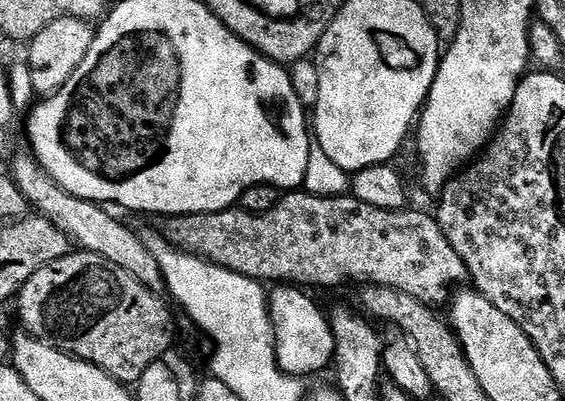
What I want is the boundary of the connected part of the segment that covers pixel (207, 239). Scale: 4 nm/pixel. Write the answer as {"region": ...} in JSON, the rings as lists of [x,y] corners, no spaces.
{"region":[[[289,191],[277,201],[275,207],[263,213],[249,213],[234,207],[221,213],[169,217],[163,234],[179,250],[262,283],[277,281],[273,283],[335,287],[347,279],[359,281],[361,285],[389,286],[431,305],[444,297],[452,283],[466,280],[468,269],[443,235],[436,218],[430,212],[427,214],[411,209],[371,207],[349,193],[319,196],[306,191]]]}

